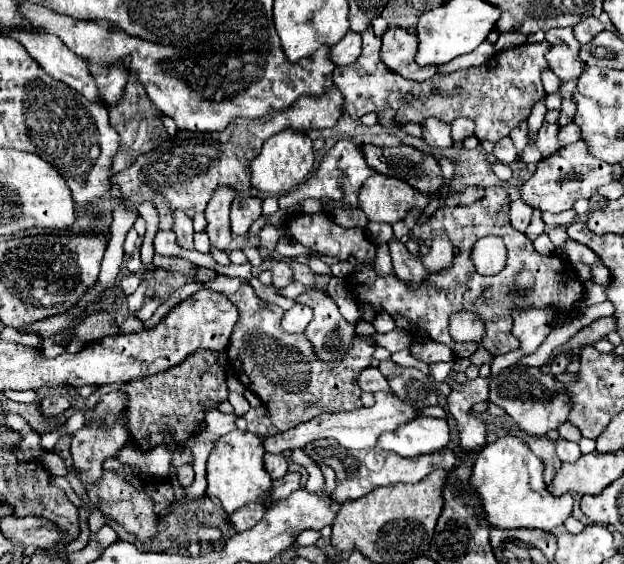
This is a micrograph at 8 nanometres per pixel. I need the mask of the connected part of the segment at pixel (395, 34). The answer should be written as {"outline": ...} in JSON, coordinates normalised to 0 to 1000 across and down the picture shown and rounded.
{"outline":[[[622,50],[612,64],[609,103],[625,124],[641,128],[647,138],[673,145],[696,135],[702,128],[702,117],[667,117],[667,82],[667,60],[657,60],[644,50]]]}

